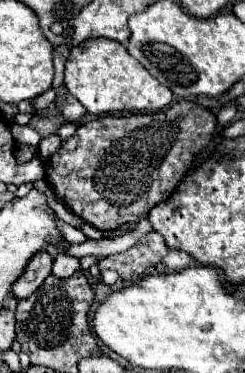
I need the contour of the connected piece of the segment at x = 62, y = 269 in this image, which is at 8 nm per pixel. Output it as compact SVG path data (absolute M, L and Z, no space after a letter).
M69 254L55 256L53 270L51 270L53 276L57 276L57 278L69 278L73 274L73 270L79 270L79 258L69 256Z

